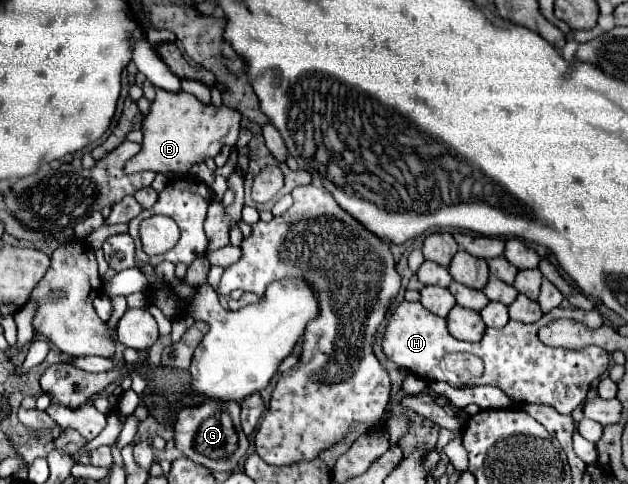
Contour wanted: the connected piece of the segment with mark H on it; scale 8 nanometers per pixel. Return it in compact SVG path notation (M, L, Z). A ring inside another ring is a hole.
M402 301L394 309L386 325L382 351L398 367L408 369L420 379L444 381L456 389L474 385L496 385L506 391L514 401L546 403L560 413L570 415L586 399L590 383L606 373L609 355L597 346L589 346L579 351L546 347L538 339L538 331L556 319L572 319L588 325L590 329L602 325L602 317L596 309L582 311L574 307L556 307L536 323L524 325L520 321L508 321L508 325L502 329L486 329L486 335L480 343L466 343L454 339L448 333L446 319L428 313L428 309L424 309L420 303Z

